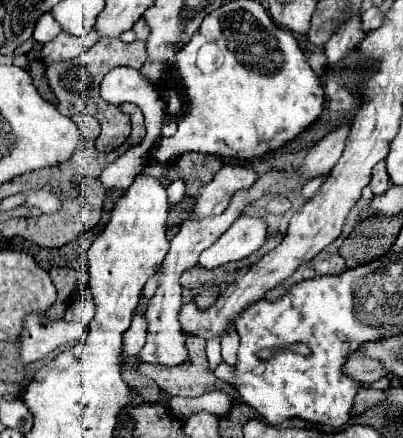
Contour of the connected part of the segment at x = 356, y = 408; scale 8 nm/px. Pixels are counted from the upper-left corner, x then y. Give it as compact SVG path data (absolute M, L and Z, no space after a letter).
M361 385L357 389L355 401L353 401L353 413L363 413L367 407L371 407L371 405L375 405L379 401L383 401L383 391L377 391L377 389Z

